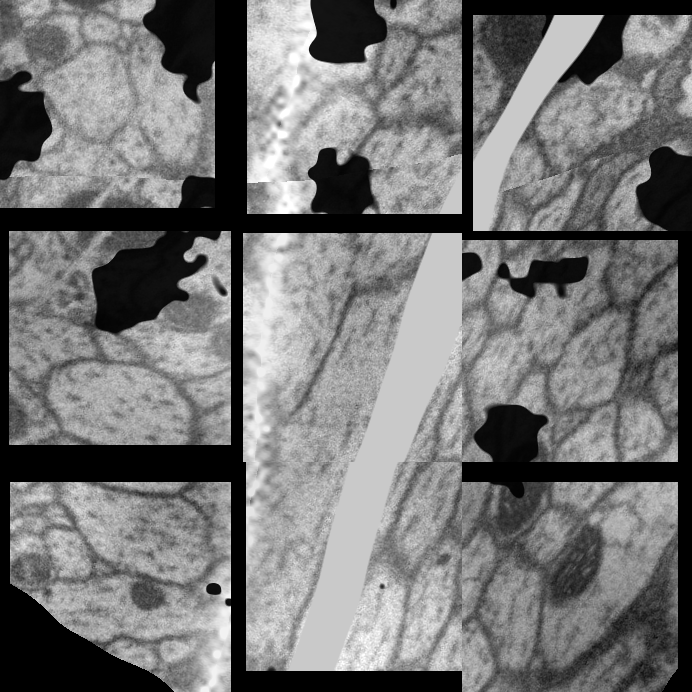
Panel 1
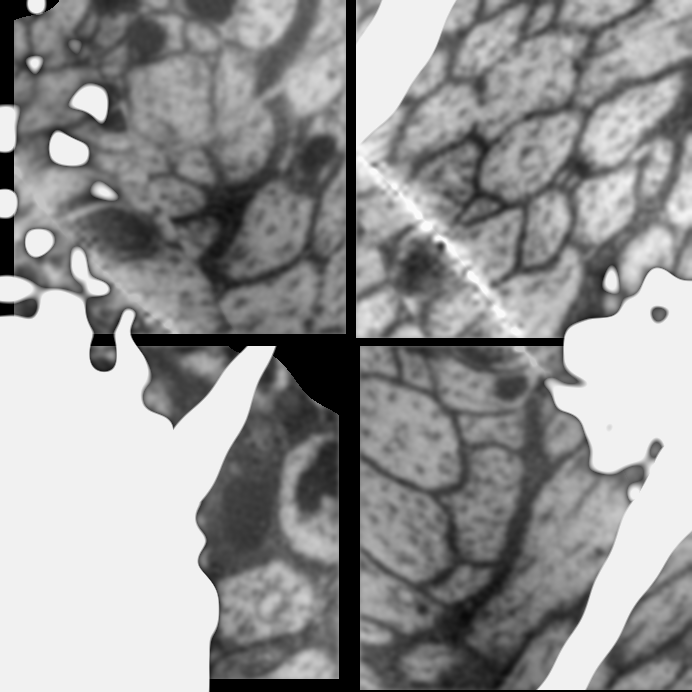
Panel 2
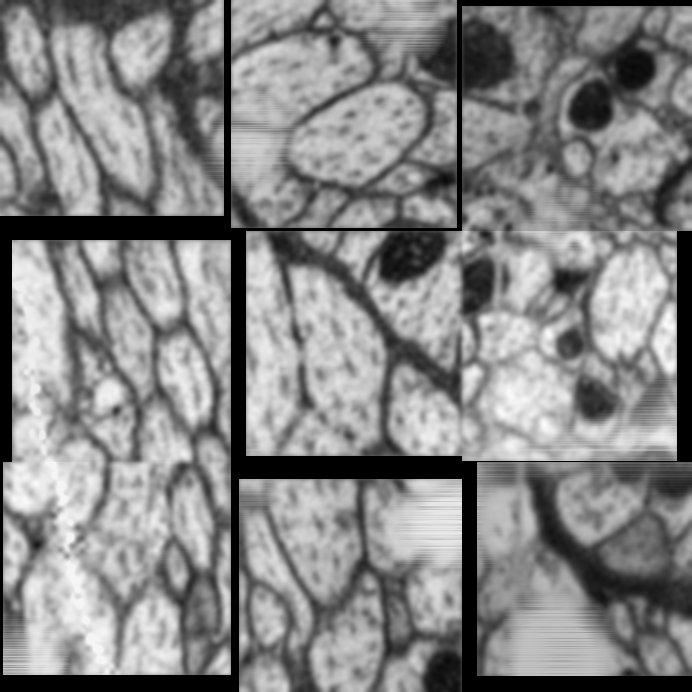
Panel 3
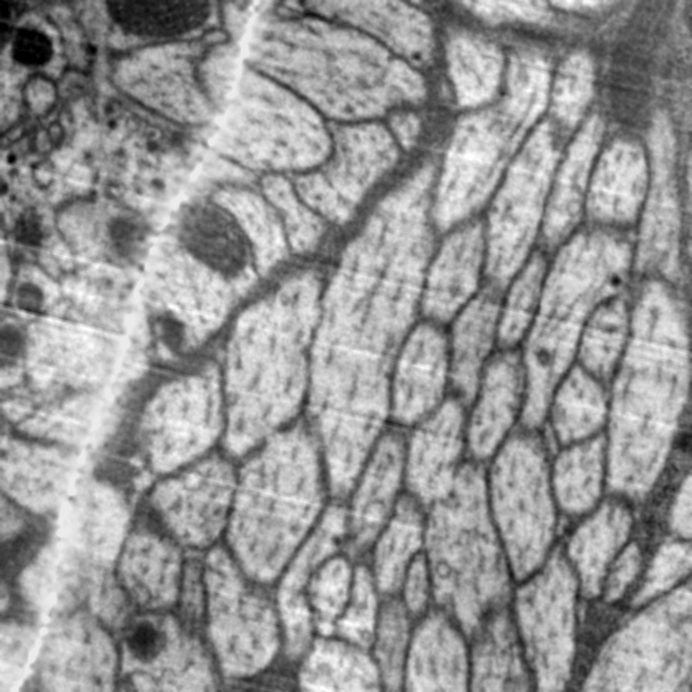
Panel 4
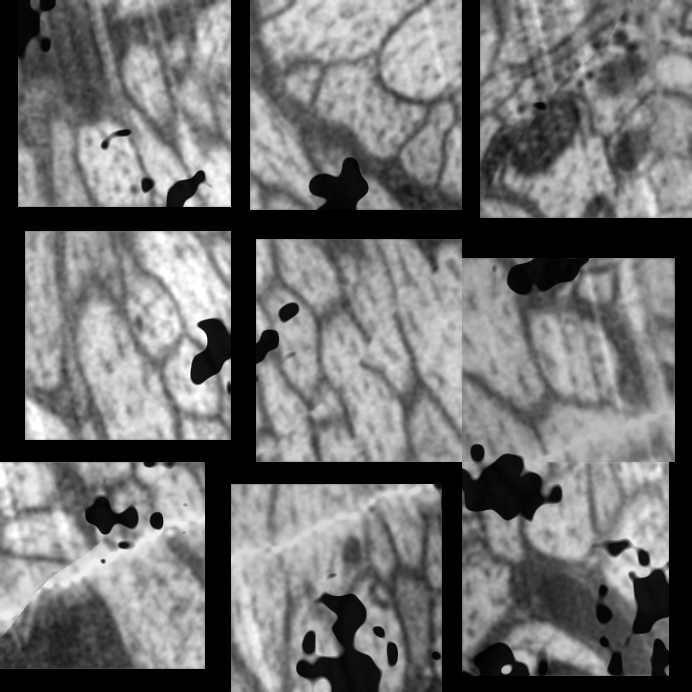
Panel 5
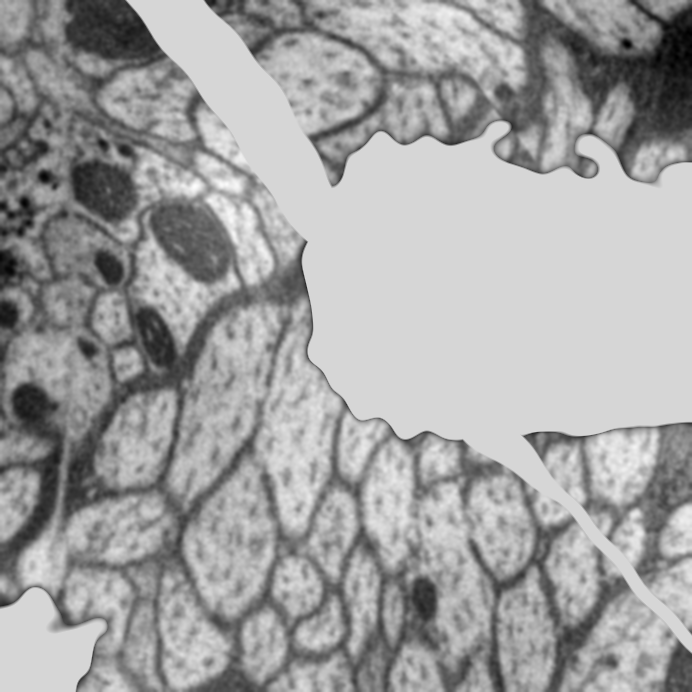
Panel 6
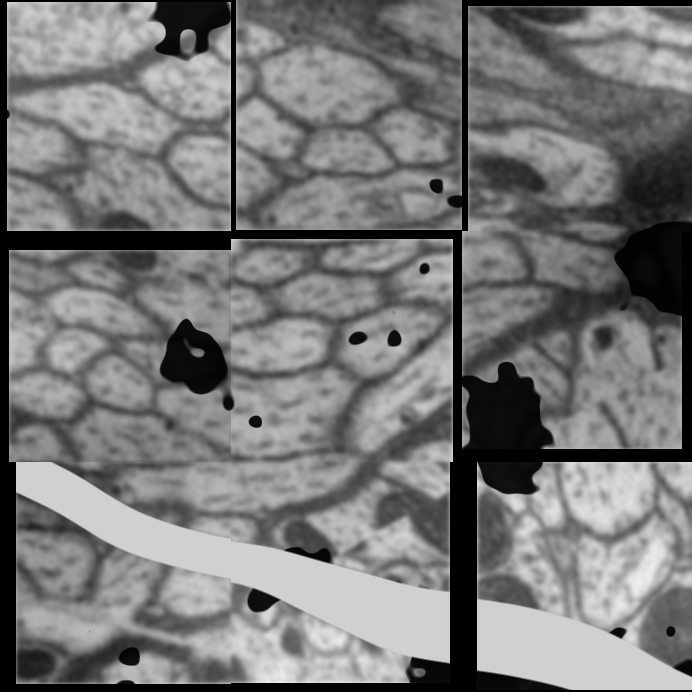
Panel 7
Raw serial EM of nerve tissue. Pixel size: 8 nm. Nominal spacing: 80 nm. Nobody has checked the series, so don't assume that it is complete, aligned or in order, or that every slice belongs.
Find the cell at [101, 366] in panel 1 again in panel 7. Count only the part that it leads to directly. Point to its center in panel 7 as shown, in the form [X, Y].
[609, 489]

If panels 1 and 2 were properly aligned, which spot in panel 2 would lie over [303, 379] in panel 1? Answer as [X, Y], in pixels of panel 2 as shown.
[561, 454]

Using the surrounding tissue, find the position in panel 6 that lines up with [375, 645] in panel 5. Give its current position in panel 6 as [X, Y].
[419, 679]

